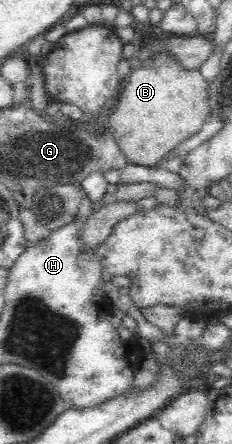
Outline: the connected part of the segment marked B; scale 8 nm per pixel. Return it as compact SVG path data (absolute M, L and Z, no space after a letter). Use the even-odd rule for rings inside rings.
M160 48L158 52L162 52L162 55L151 57L148 61L133 62L114 102L113 113L109 117L109 134L116 140L126 159L132 161L132 169L140 165L154 167L186 138L200 130L210 118L209 83L201 76L199 69L186 70L165 48Z

